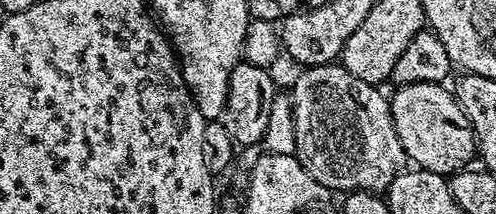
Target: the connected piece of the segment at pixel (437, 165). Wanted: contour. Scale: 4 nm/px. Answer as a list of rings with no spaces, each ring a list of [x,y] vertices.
[[[429,82],[400,84],[394,89],[395,93],[390,93],[389,99],[393,126],[397,130],[397,138],[401,138],[408,161],[426,172],[450,177],[462,172],[476,159],[477,145],[469,118],[459,101],[445,89],[443,84]]]

